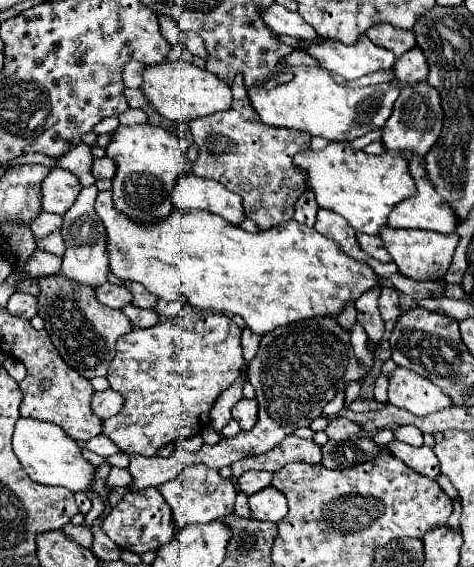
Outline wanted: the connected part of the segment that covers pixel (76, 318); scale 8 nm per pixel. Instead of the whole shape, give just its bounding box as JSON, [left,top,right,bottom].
[31,273,133,379]

